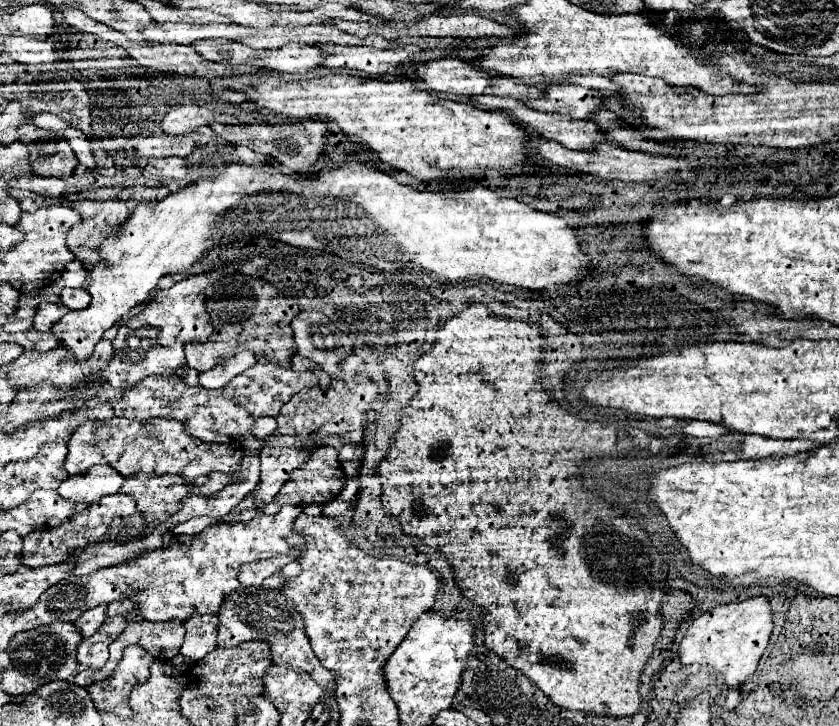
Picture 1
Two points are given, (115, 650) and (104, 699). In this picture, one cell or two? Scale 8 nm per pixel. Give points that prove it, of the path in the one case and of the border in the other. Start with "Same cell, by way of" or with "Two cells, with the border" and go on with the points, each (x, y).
Two cells, with the border (87, 689), (92, 683), (96, 684), (103, 681), (115, 672), (121, 661), (123, 650), (127, 646), (140, 646), (149, 652), (154, 659)

